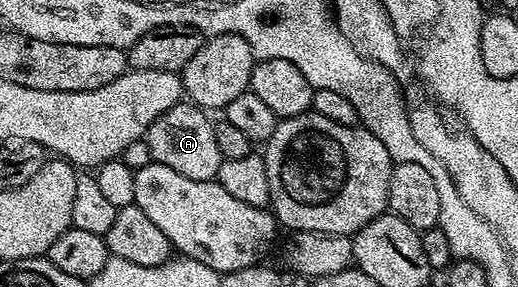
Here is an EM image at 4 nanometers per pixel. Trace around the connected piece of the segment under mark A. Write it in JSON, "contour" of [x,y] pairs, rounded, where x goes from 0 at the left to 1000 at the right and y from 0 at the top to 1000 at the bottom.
{"contour":[[[359,348],[340,359],[324,376],[324,390],[293,418],[293,432],[282,449],[280,491],[292,523],[295,561],[332,585],[332,599],[347,599],[347,613],[363,613],[363,627],[411,634],[419,624],[431,554],[425,512],[417,502],[413,425],[388,369],[376,369]]]}

